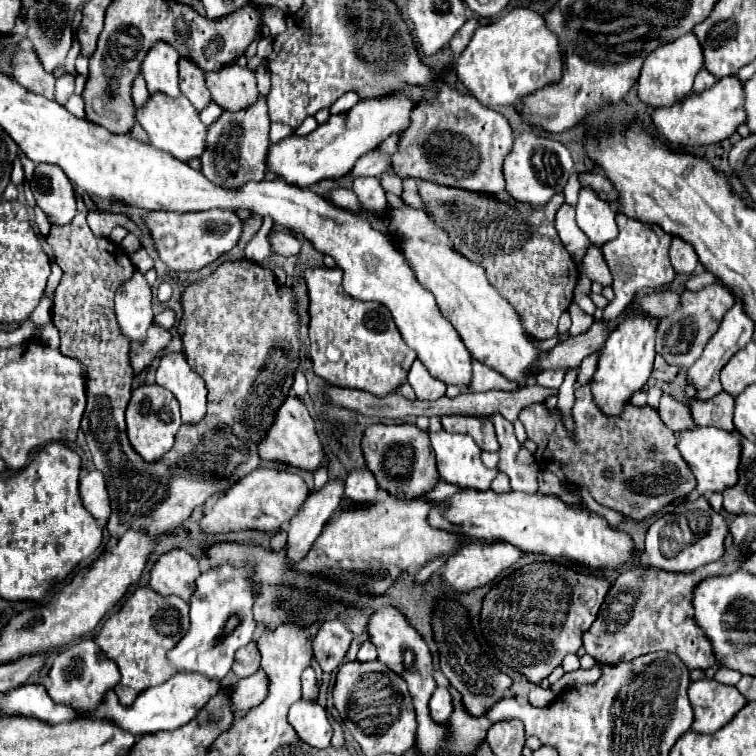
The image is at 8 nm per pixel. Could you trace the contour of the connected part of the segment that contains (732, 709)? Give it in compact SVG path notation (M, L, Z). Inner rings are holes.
M714 678L692 682L688 688L688 696L694 708L692 730L702 734L712 734L728 724L748 702L734 686L720 684Z

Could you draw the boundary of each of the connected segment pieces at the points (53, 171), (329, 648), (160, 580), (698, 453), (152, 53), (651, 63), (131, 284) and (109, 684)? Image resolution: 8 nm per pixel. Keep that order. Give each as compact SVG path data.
M38 164L30 180L36 204L48 216L50 224L70 224L76 214L74 188L62 168L54 164Z
M332 620L324 622L312 642L314 656L324 672L332 672L342 664L342 658L348 652L348 646L352 642L352 632L346 628L344 622Z
M174 548L154 562L150 570L150 586L162 596L174 594L182 600L190 600L198 576L198 560L186 550Z
M702 426L692 430L682 430L678 434L678 450L698 480L696 486L698 494L704 496L722 492L724 488L734 486L738 482L738 462L740 462L738 434L720 428L702 428Z
M162 40L148 50L142 62L142 74L150 92L164 92L168 96L178 96L178 58L180 54Z
M692 32L680 36L660 48L656 48L644 60L640 78L638 78L638 100L648 106L672 106L678 100L686 98L692 92L692 82L696 72L704 66L702 48Z
M134 272L130 280L126 280L116 290L116 318L120 330L130 342L144 342L146 332L152 326L152 292L140 272Z
M86 638L56 654L48 678L50 678L48 694L52 696L52 700L70 704L78 712L92 712L104 698L106 690L114 688L118 684L120 672L118 672L114 660L108 660L108 656L104 656L104 652L100 652L100 646L96 642Z

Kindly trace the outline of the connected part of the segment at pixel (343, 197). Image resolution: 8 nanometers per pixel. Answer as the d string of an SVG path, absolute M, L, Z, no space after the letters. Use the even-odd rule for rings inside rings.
M334 188L330 190L330 198L336 206L340 208L348 208L352 212L360 212L360 202L356 200L356 194L352 190L346 190L346 188Z

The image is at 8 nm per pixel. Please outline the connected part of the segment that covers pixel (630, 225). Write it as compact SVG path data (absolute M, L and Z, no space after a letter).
M616 212L616 224L618 224L620 234L616 236L616 240L610 240L602 248L606 264L614 276L612 288L616 294L616 298L604 308L604 320L618 318L642 288L654 288L660 284L668 284L676 276L670 264L670 258L668 258L668 246L672 240L668 232L664 232L658 224L644 224L640 220L628 218L622 212Z

